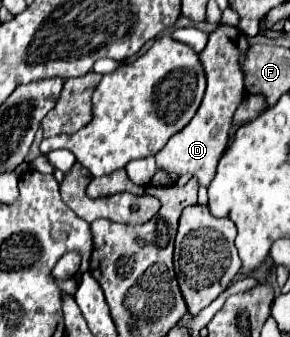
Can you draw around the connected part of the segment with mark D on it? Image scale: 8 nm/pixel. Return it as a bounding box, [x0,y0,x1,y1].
[156,25,250,187]

